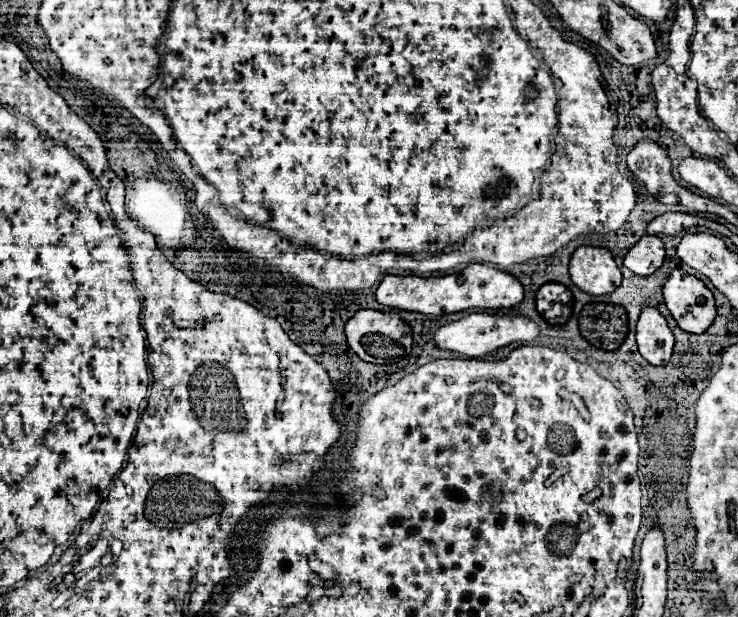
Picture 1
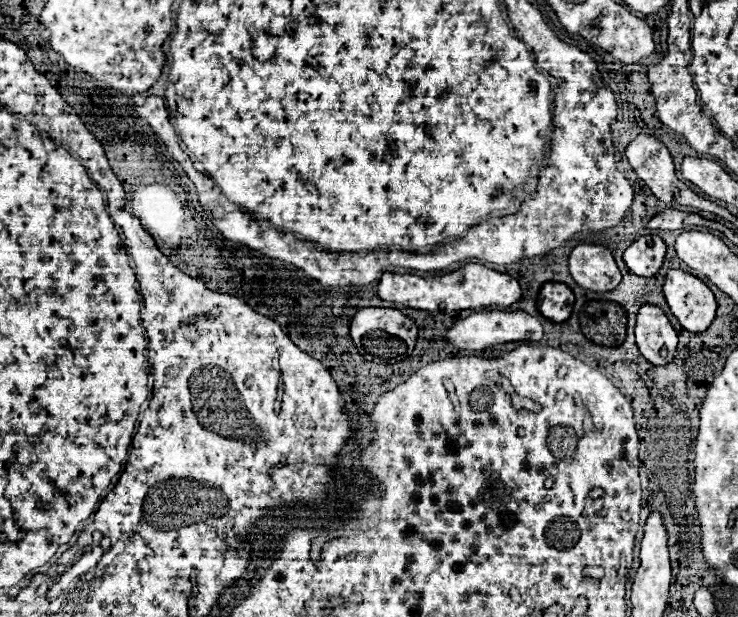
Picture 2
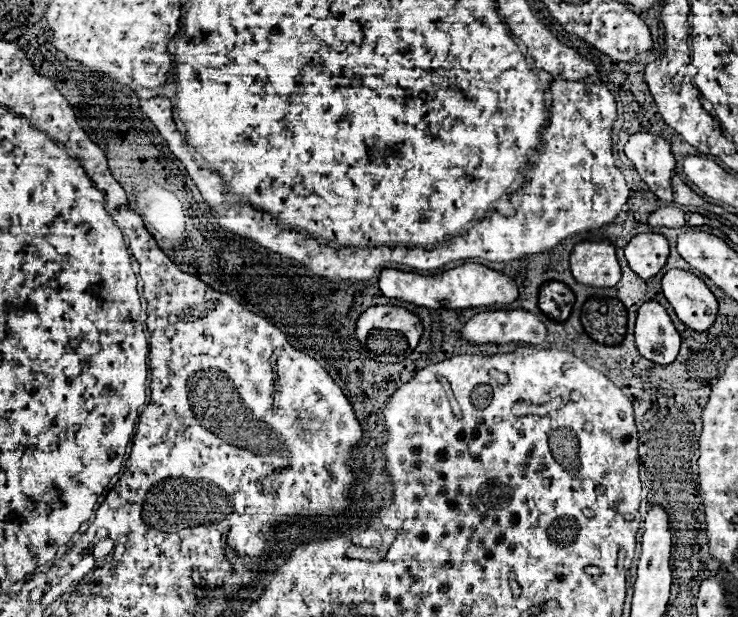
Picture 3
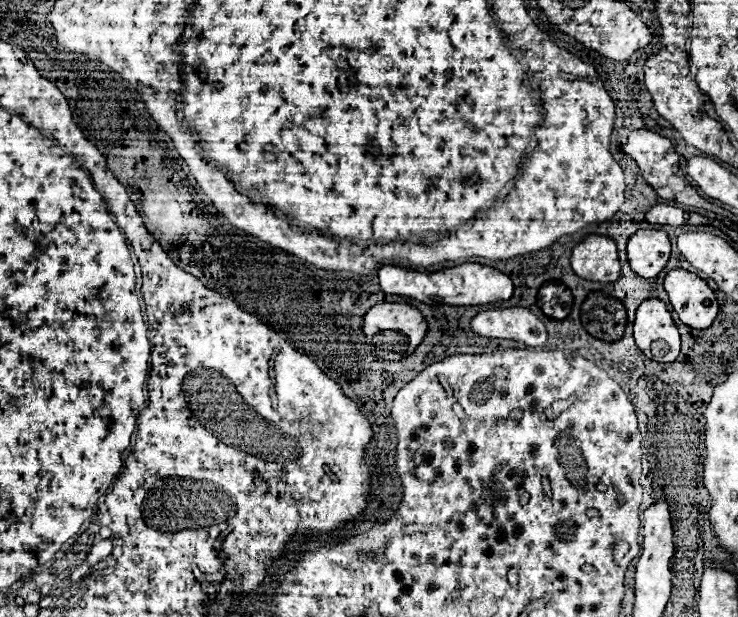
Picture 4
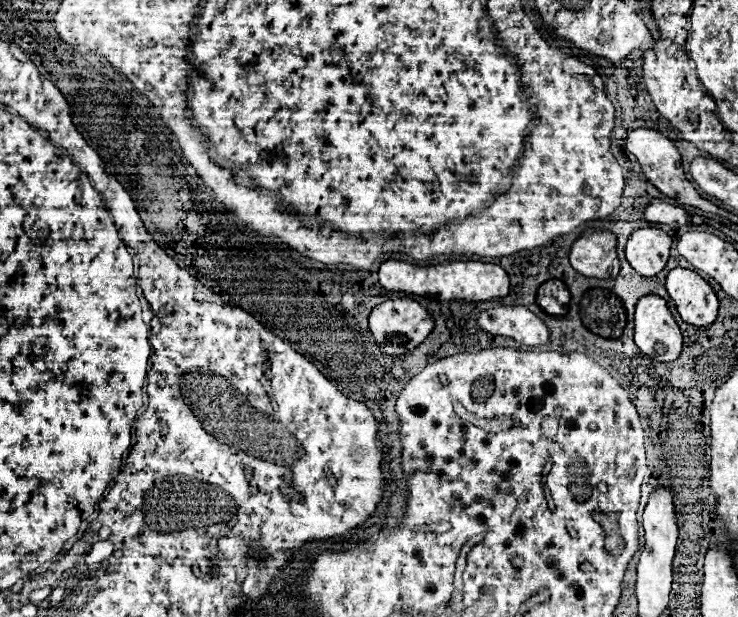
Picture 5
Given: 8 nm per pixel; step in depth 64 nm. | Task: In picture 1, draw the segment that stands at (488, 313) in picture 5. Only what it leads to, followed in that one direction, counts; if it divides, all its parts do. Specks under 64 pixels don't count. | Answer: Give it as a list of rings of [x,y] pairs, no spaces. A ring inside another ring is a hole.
[[[470,314],[458,322],[450,322],[436,330],[434,344],[440,350],[458,352],[466,358],[480,358],[484,354],[490,354],[492,350],[498,350],[502,346],[508,346],[512,342],[528,342],[534,340],[540,334],[540,328],[536,322],[524,318],[524,316],[488,316],[488,314]]]

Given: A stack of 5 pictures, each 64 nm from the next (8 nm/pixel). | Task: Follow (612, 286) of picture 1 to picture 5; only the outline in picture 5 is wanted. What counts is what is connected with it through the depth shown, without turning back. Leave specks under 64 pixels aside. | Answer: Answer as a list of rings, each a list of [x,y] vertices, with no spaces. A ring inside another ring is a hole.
[[[586,230],[572,246],[572,268],[586,278],[612,280],[620,272],[616,254],[616,236],[612,232]]]

